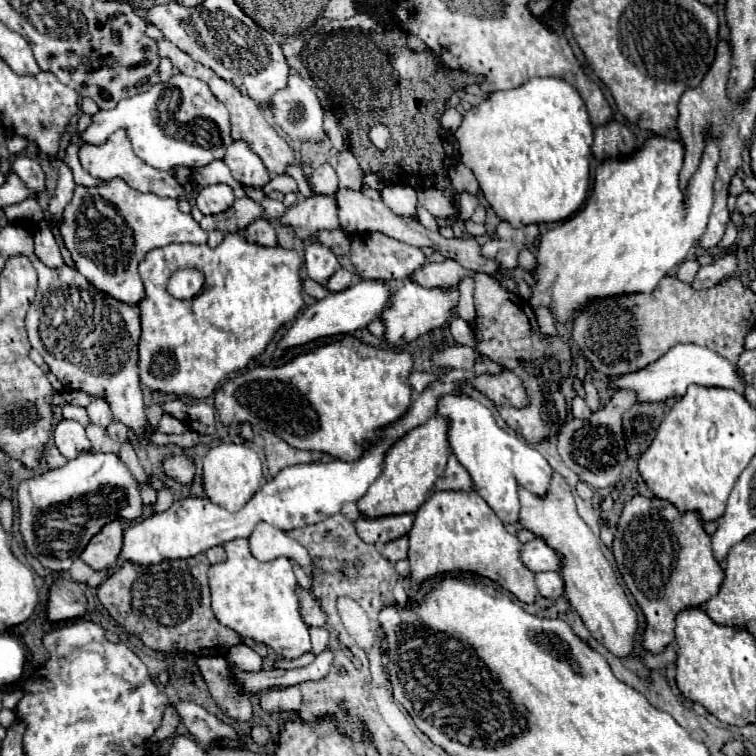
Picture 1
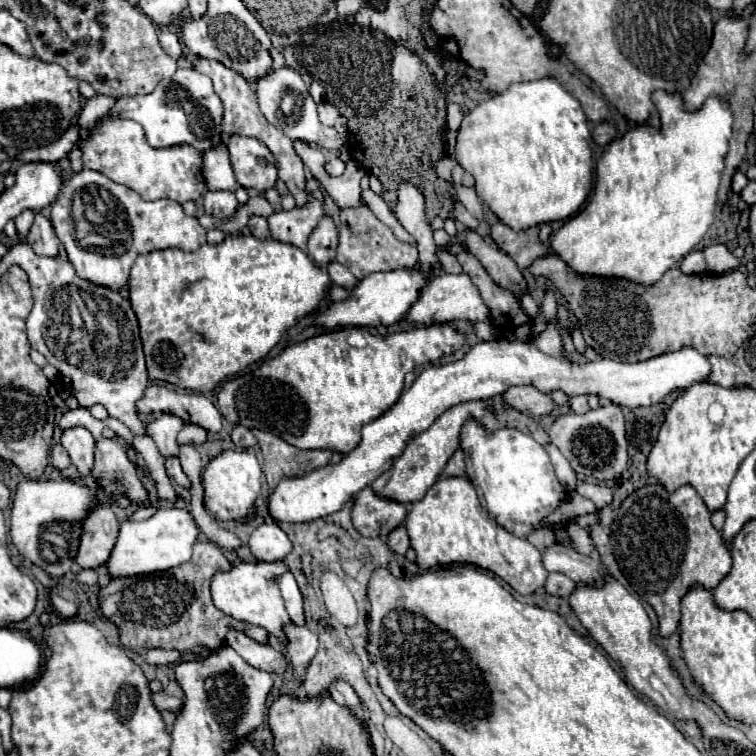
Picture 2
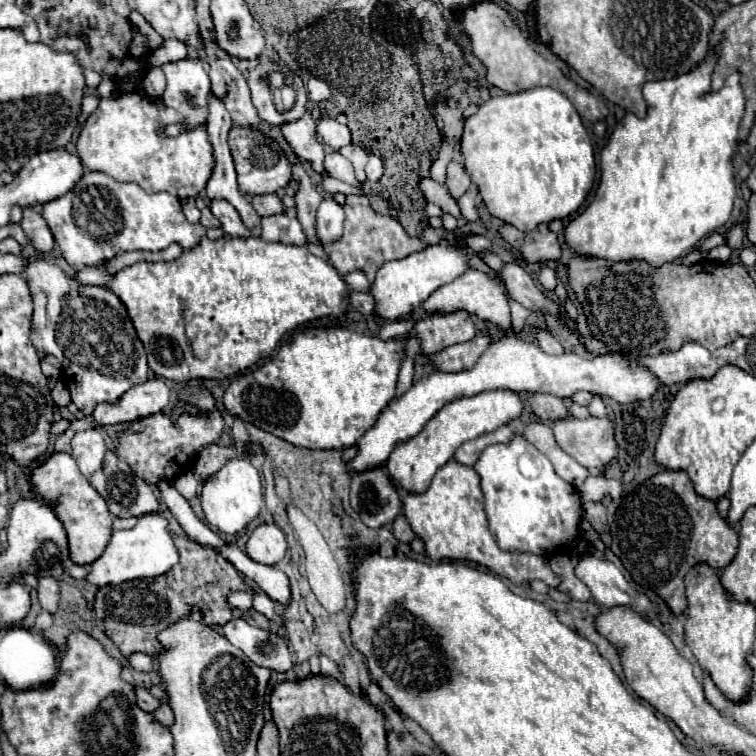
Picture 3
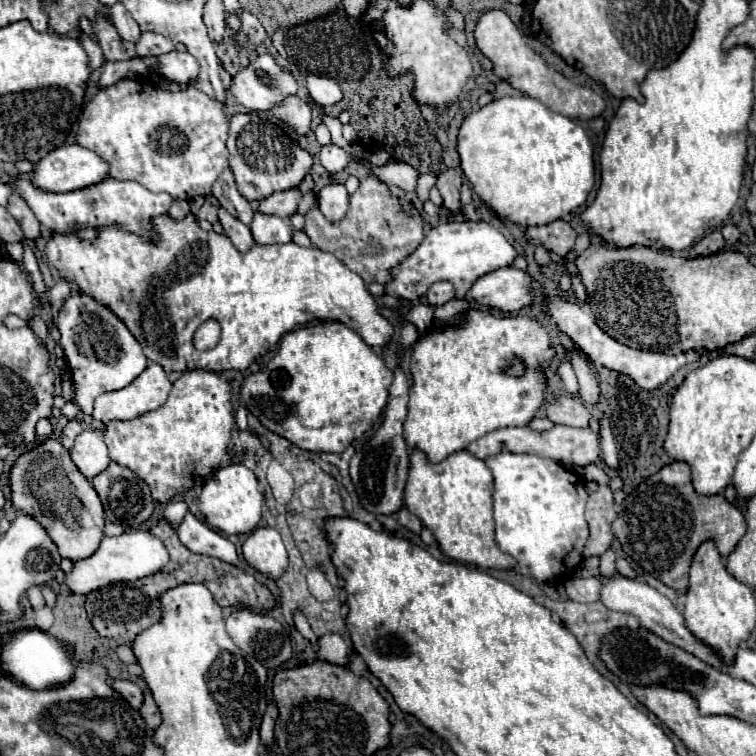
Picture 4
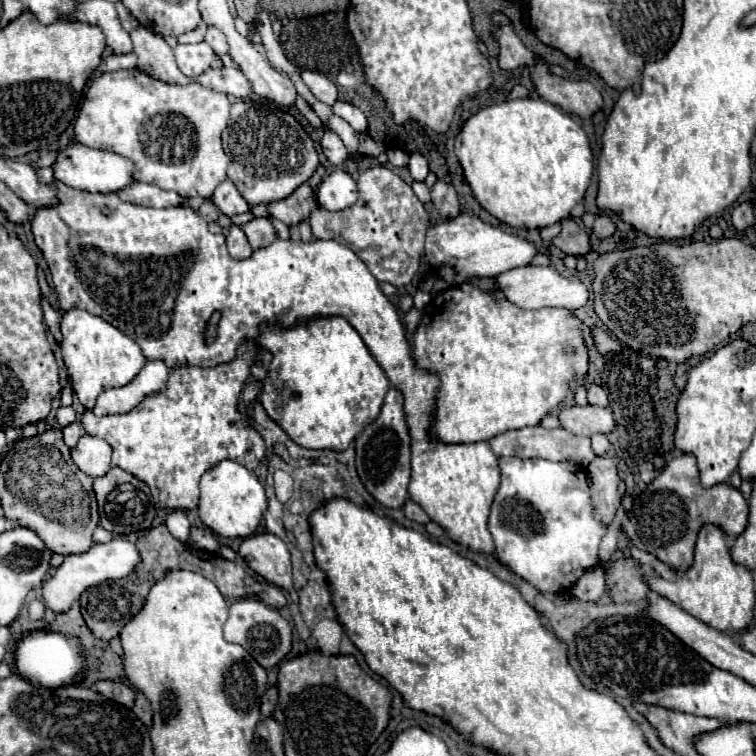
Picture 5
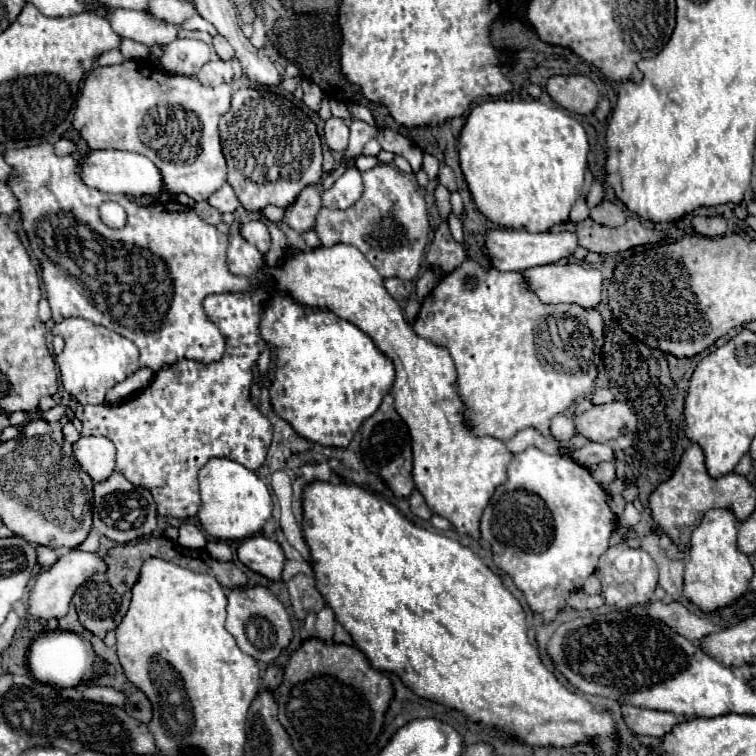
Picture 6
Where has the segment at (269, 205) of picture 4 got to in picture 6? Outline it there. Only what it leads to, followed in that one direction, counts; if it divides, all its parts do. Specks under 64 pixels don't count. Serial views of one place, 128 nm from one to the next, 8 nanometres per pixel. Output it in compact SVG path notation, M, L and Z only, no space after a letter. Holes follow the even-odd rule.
M308 186L300 192L296 202L290 208L286 208L284 222L290 228L294 228L296 232L308 232L316 224L316 216L320 212L320 208L322 208L320 192L314 186Z

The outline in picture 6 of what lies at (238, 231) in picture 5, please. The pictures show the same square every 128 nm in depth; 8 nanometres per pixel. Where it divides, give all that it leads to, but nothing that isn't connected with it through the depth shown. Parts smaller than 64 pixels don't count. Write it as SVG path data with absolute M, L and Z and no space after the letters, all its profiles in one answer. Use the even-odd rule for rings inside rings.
M238 232L232 234L228 256L228 270L234 276L248 276L254 282L250 292L226 292L226 294L208 294L202 302L202 308L212 324L216 324L226 338L226 352L218 362L201 364L201 362L183 359L160 368L152 382L142 388L134 398L128 398L120 404L78 404L74 416L82 422L84 436L106 436L114 442L116 454L116 470L124 474L124 478L136 486L150 490L160 516L170 518L192 518L200 510L200 492L198 492L198 472L200 468L214 456L230 458L246 466L248 470L256 470L264 464L270 440L272 440L272 424L270 420L252 404L250 386L252 386L252 366L256 364L260 352L264 350L264 340L260 336L260 314L264 306L270 302L274 288L264 284L266 278L262 274L266 262L264 256L248 244Z

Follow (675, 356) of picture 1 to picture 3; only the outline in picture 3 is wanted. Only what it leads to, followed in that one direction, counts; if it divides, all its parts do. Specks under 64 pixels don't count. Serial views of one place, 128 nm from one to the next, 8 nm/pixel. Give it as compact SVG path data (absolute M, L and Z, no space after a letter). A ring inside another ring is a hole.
M502 338L482 354L482 358L472 370L464 370L456 374L432 372L428 378L422 378L420 382L412 384L412 388L402 398L392 400L388 408L380 414L378 422L360 438L358 442L360 450L352 460L352 470L362 472L366 468L384 466L394 444L416 436L444 404L458 400L462 396L472 396L484 390L500 390L500 388L514 392L544 392L560 398L570 398L578 390L588 390L592 394L610 396L620 404L628 404L628 402L650 398L660 388L660 382L646 368L630 364L628 360L616 354L584 356L584 358L578 354L548 356L532 342L524 342L518 338Z

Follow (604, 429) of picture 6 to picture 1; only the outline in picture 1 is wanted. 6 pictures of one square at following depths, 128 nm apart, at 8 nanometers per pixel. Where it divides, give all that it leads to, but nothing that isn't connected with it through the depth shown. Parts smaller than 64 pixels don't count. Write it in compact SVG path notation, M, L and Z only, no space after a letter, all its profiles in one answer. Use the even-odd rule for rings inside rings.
M504 370L498 376L478 376L472 380L472 386L476 390L480 390L482 394L486 394L494 404L506 404L506 406L514 406L514 408L528 406L528 394L524 392L524 384L520 384L520 378L512 370Z

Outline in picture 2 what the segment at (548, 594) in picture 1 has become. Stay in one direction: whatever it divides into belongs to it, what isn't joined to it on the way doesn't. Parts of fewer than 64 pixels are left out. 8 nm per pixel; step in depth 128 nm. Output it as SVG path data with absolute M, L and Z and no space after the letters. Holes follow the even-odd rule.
M550 572L548 574L548 580L546 580L546 592L548 594L568 598L574 590L576 590L576 582L570 580L568 576L564 576L560 572Z

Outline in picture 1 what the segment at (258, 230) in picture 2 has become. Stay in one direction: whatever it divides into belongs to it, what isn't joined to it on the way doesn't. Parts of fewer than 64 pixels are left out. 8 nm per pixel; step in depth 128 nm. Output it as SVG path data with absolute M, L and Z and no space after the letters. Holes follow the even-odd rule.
M258 218L254 220L248 228L248 242L254 242L254 244L260 244L260 246L276 246L276 230L274 226L266 220L266 218Z

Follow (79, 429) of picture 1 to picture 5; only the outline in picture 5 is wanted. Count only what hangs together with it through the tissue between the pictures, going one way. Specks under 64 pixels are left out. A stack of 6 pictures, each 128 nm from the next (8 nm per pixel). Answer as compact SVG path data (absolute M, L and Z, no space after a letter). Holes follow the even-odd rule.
M84 434L80 442L72 448L74 464L92 478L104 476L110 470L110 458L112 458L110 444L102 438L94 438L88 434Z

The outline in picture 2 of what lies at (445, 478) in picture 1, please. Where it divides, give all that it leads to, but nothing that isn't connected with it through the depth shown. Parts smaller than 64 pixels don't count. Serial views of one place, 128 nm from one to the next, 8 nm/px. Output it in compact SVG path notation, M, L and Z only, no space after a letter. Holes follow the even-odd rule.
M458 448L454 452L454 456L448 460L446 464L446 470L444 470L446 476L464 476L464 452Z

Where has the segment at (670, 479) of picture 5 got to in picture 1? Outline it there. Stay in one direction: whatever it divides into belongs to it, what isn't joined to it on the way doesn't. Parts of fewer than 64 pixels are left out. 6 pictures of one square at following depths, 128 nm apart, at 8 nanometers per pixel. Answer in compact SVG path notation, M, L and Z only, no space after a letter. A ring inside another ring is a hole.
M636 494L630 502L624 504L616 534L614 534L614 558L626 582L626 588L632 592L636 602L640 604L646 616L646 630L644 630L644 648L652 654L658 654L674 640L674 620L678 612L692 606L702 606L708 602L720 588L724 580L724 570L720 562L712 554L710 536L702 528L702 520L698 512L678 512L674 504L660 498L646 498Z

